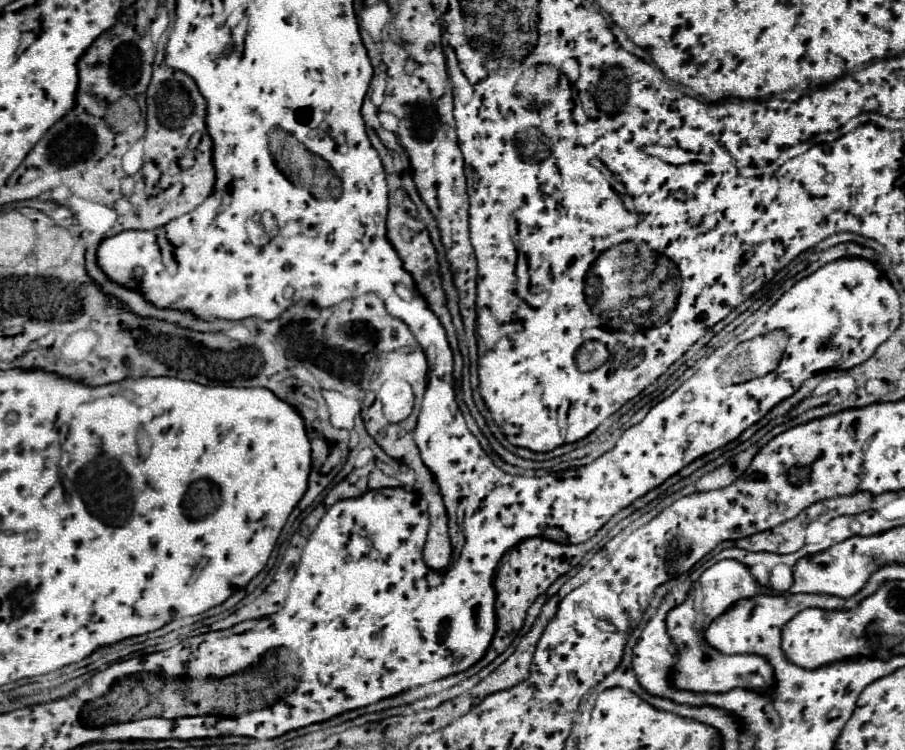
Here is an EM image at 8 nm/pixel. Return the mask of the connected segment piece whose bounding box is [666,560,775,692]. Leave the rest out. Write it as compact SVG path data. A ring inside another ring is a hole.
M720 560L710 566L702 576L692 584L688 598L670 610L666 618L668 634L678 648L678 660L670 674L672 686L688 692L728 692L732 688L748 688L755 692L768 692L775 685L770 664L760 656L726 656L710 648L704 640L704 628L724 614L734 602L742 598L756 596L756 580L750 570L736 560Z

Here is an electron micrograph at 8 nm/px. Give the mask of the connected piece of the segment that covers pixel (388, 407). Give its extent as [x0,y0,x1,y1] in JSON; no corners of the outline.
[378,380,414,422]

